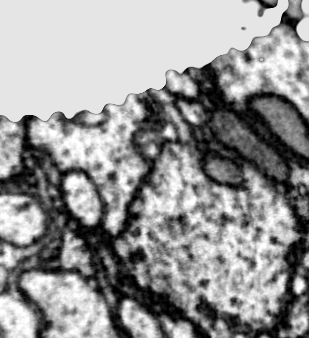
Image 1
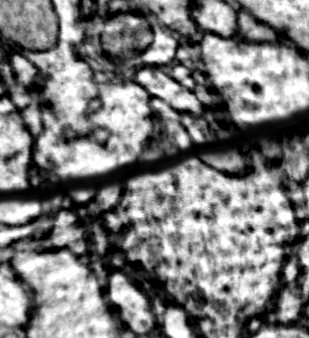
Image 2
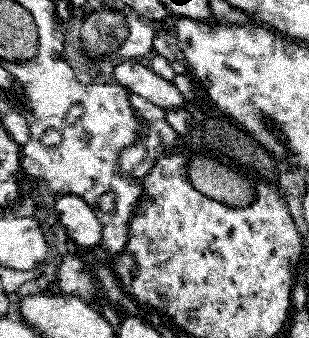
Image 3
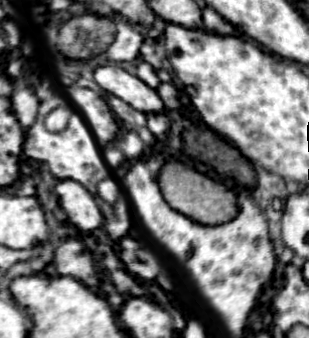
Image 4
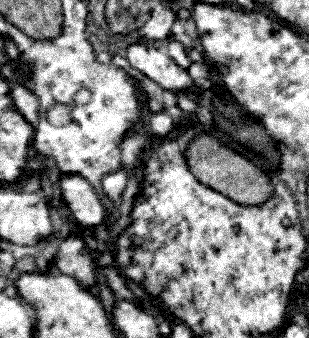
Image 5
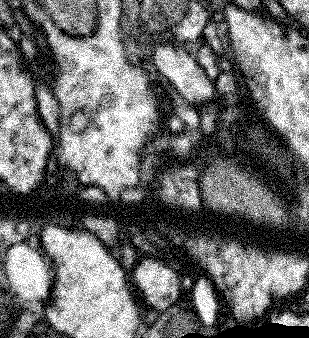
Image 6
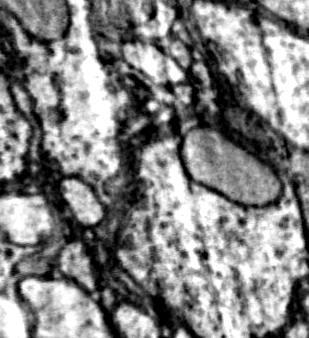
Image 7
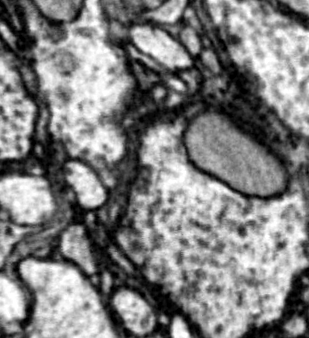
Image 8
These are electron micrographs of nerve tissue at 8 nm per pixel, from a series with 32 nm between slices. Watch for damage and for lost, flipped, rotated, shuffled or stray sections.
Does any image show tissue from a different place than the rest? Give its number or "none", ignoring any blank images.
none

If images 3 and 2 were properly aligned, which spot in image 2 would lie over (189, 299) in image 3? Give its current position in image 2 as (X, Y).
(180, 266)

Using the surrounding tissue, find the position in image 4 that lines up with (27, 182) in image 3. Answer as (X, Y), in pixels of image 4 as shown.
(27, 163)

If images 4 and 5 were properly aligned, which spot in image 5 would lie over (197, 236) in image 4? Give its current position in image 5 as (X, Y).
(236, 212)

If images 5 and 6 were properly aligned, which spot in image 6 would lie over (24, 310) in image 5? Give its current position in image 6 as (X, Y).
(44, 264)

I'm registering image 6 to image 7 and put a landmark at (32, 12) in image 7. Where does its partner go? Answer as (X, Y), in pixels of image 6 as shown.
(66, 5)

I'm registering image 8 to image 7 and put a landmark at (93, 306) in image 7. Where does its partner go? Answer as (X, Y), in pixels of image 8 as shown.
(91, 289)

